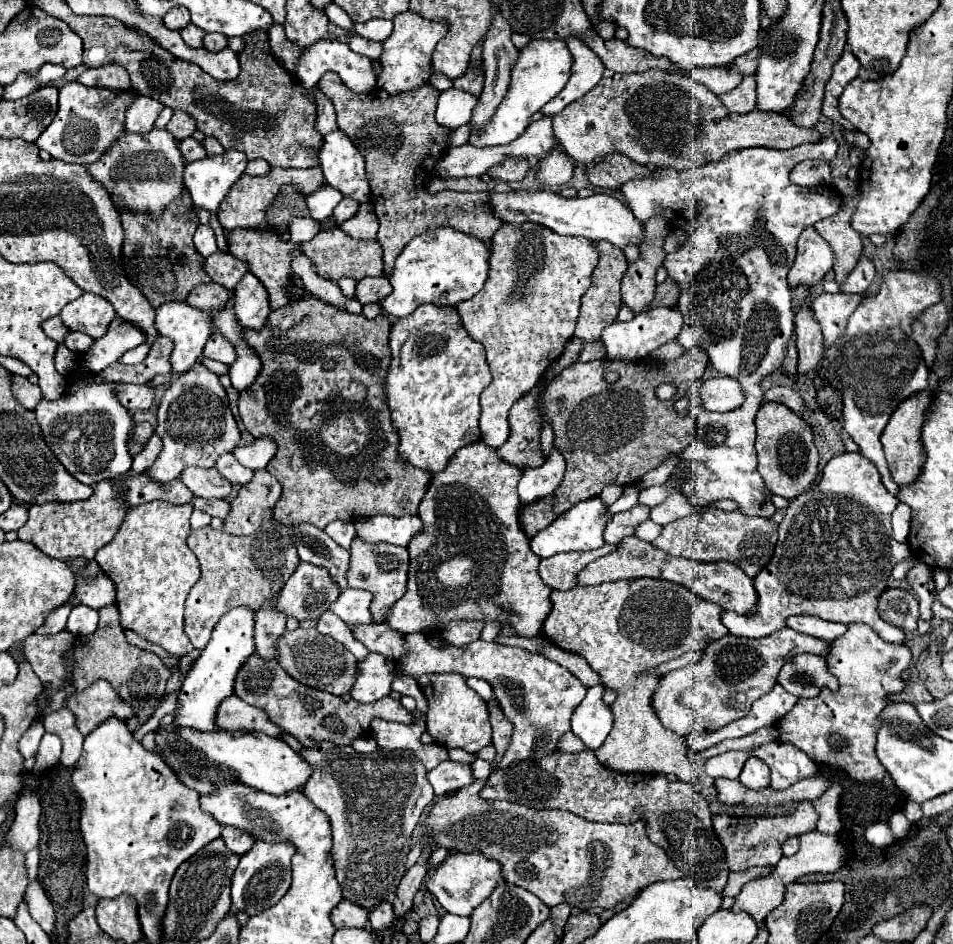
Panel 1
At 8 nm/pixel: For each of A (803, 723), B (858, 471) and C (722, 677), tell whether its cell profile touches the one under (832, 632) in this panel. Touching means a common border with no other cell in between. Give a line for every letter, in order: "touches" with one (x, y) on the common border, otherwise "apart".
A: touches (841, 635)
B: touches (816, 617)
C: touches (808, 634)

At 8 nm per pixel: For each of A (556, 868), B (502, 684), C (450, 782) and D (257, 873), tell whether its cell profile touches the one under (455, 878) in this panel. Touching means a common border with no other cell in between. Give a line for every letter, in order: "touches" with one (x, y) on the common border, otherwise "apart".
A: touches (484, 857)
B: apart
C: apart
D: apart

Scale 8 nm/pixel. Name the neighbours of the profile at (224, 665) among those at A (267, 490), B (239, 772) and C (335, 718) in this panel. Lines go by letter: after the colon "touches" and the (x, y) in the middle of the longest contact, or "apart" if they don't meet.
A: touches (222, 616)
B: touches (194, 729)
C: touches (240, 670)

